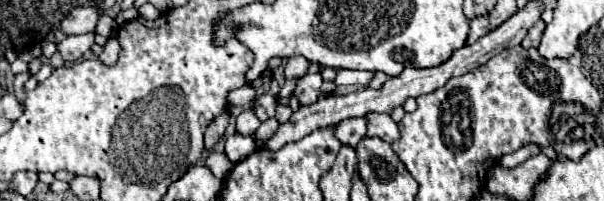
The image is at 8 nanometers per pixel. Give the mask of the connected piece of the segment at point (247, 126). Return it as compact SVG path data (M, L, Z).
M249 108L249 110L243 110L239 116L237 116L237 134L241 136L255 136L257 128L259 128L259 120L255 116L255 112Z

